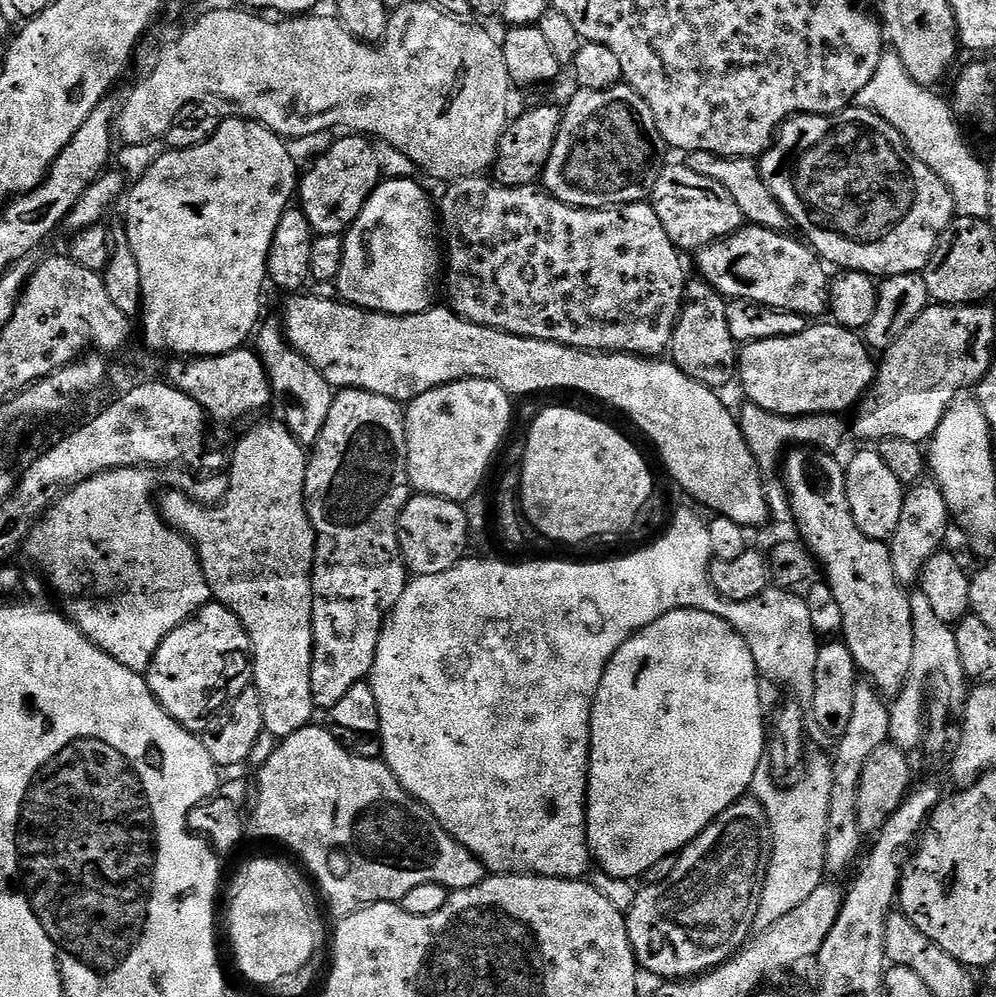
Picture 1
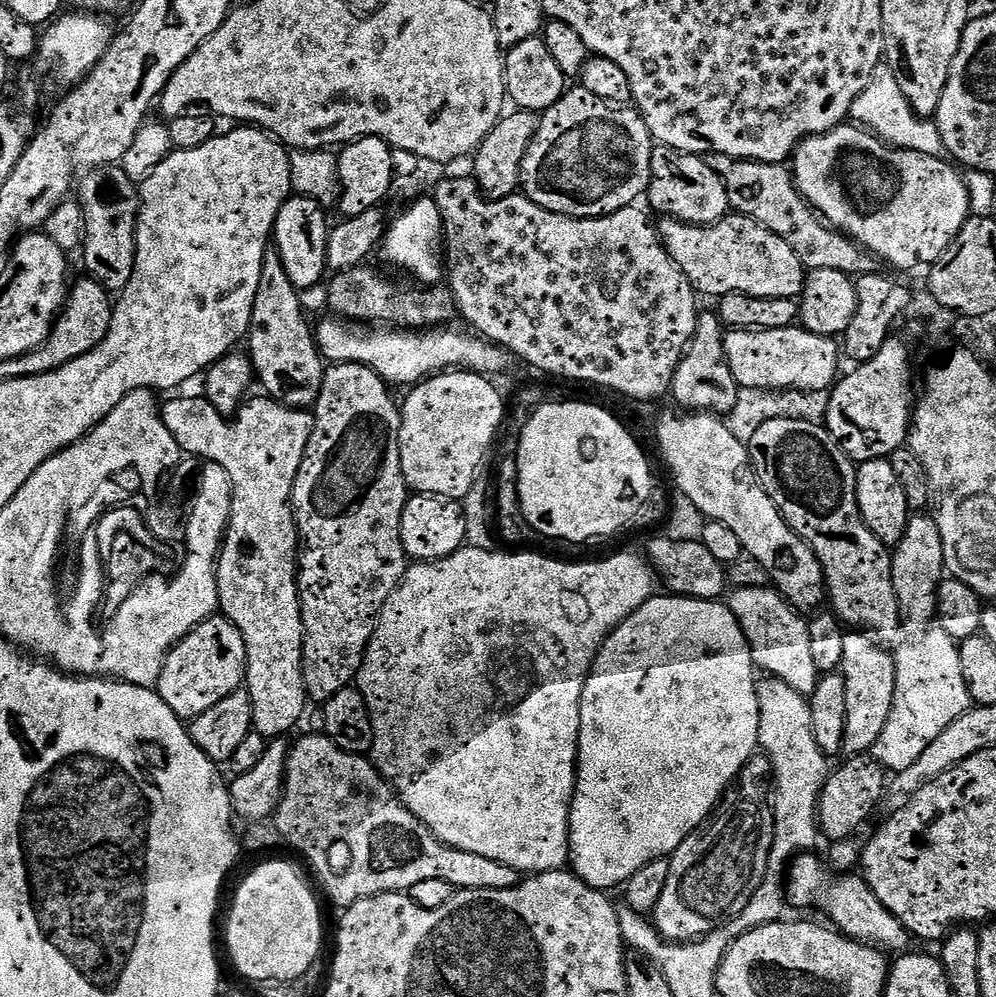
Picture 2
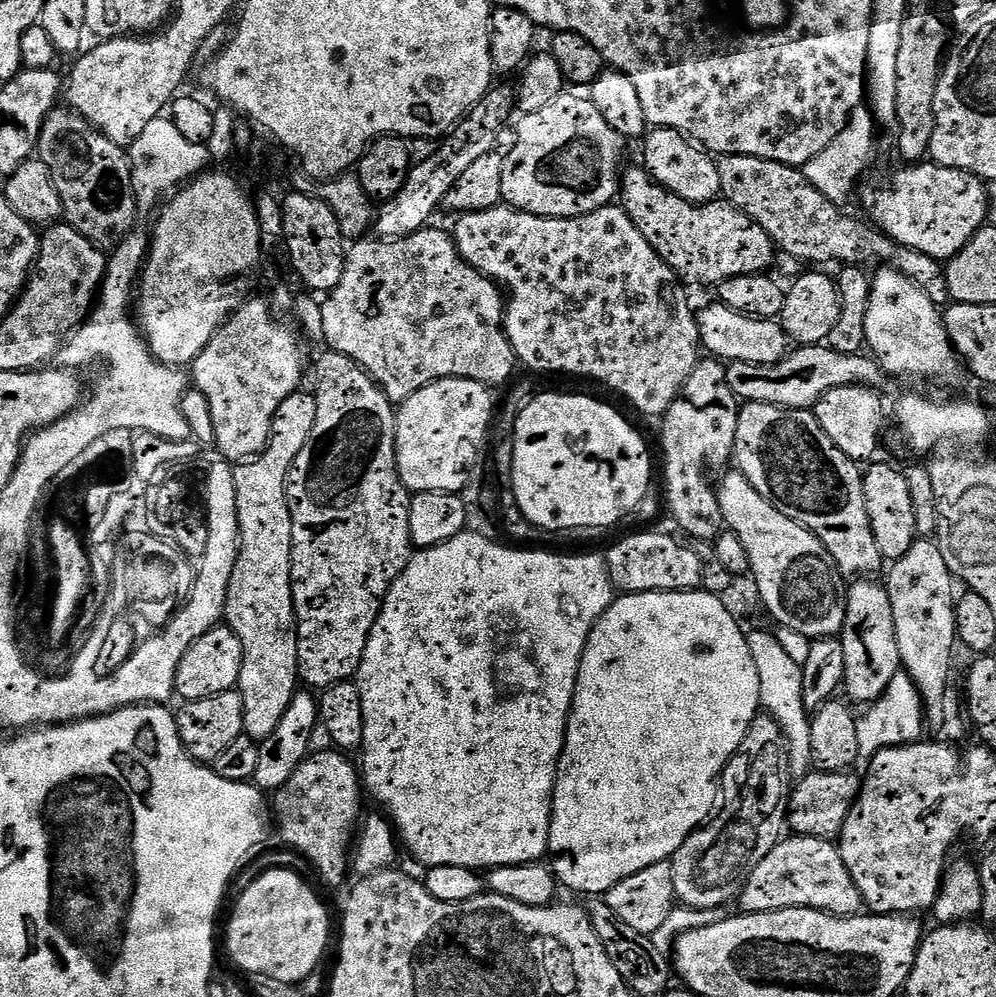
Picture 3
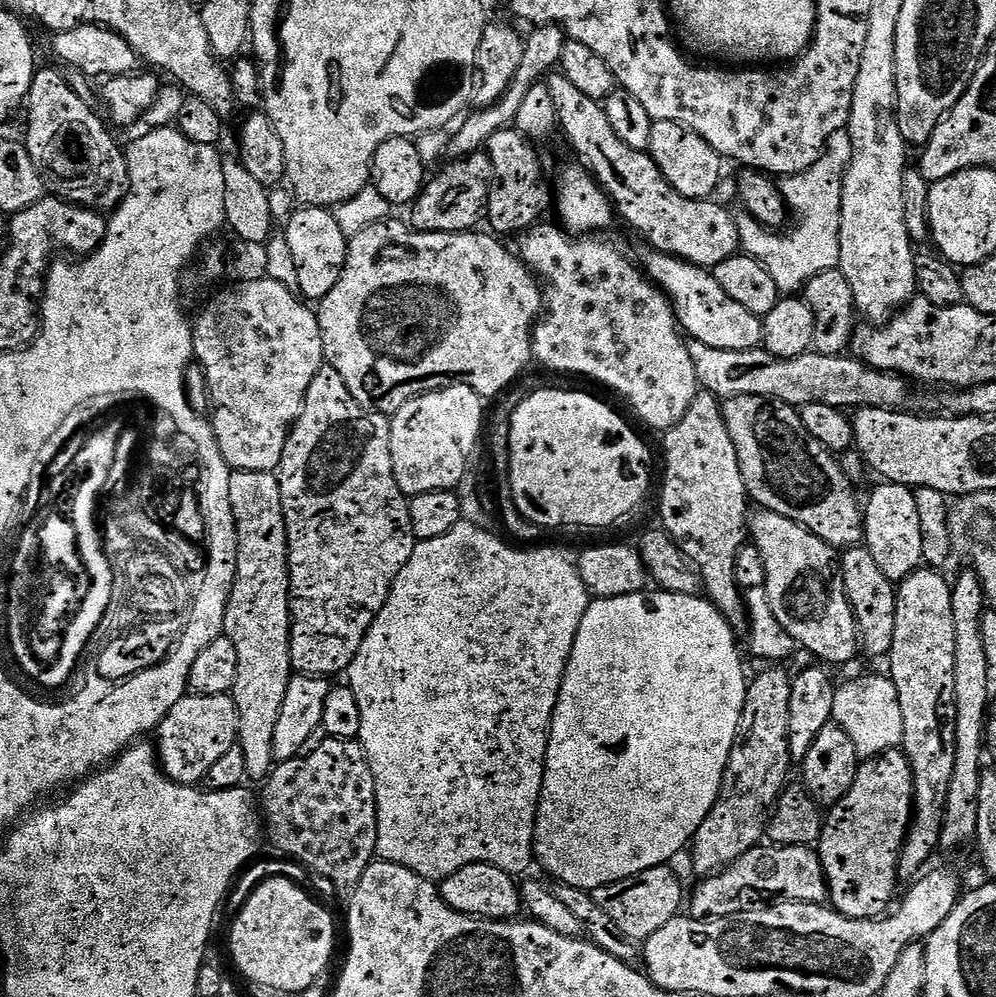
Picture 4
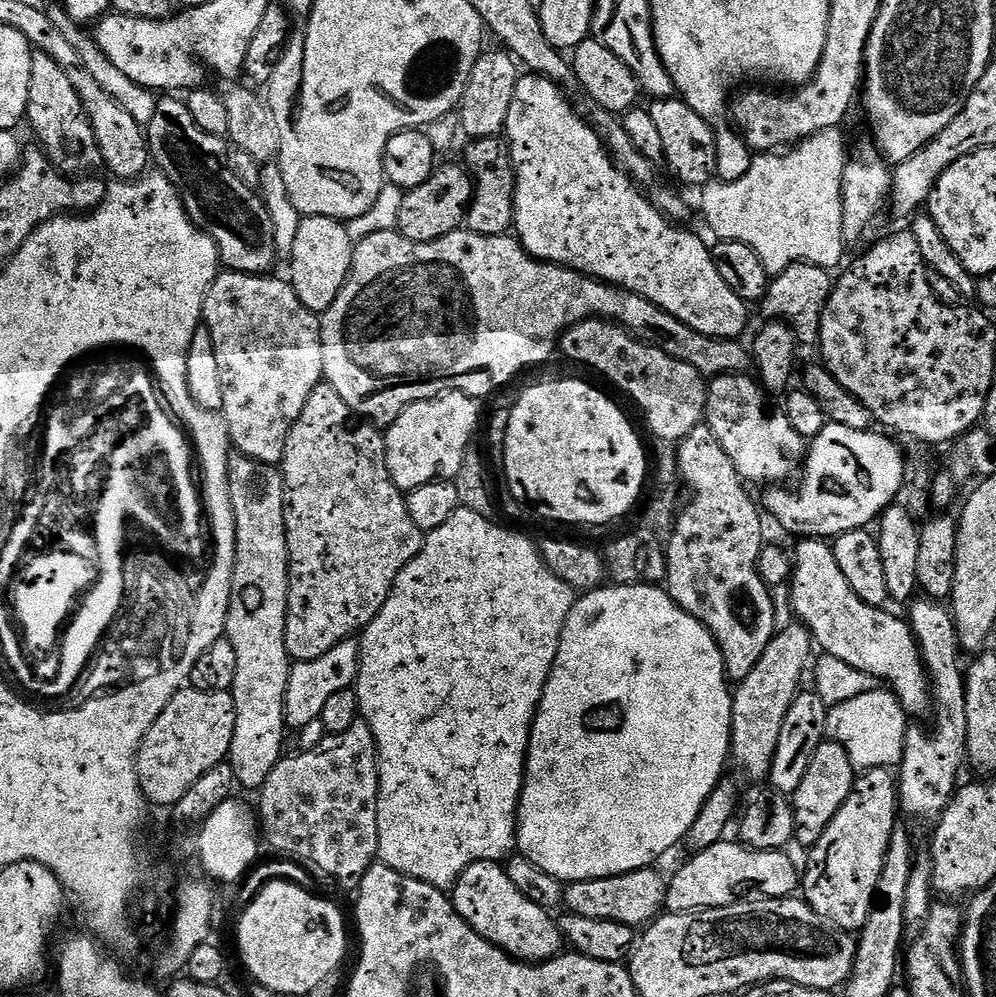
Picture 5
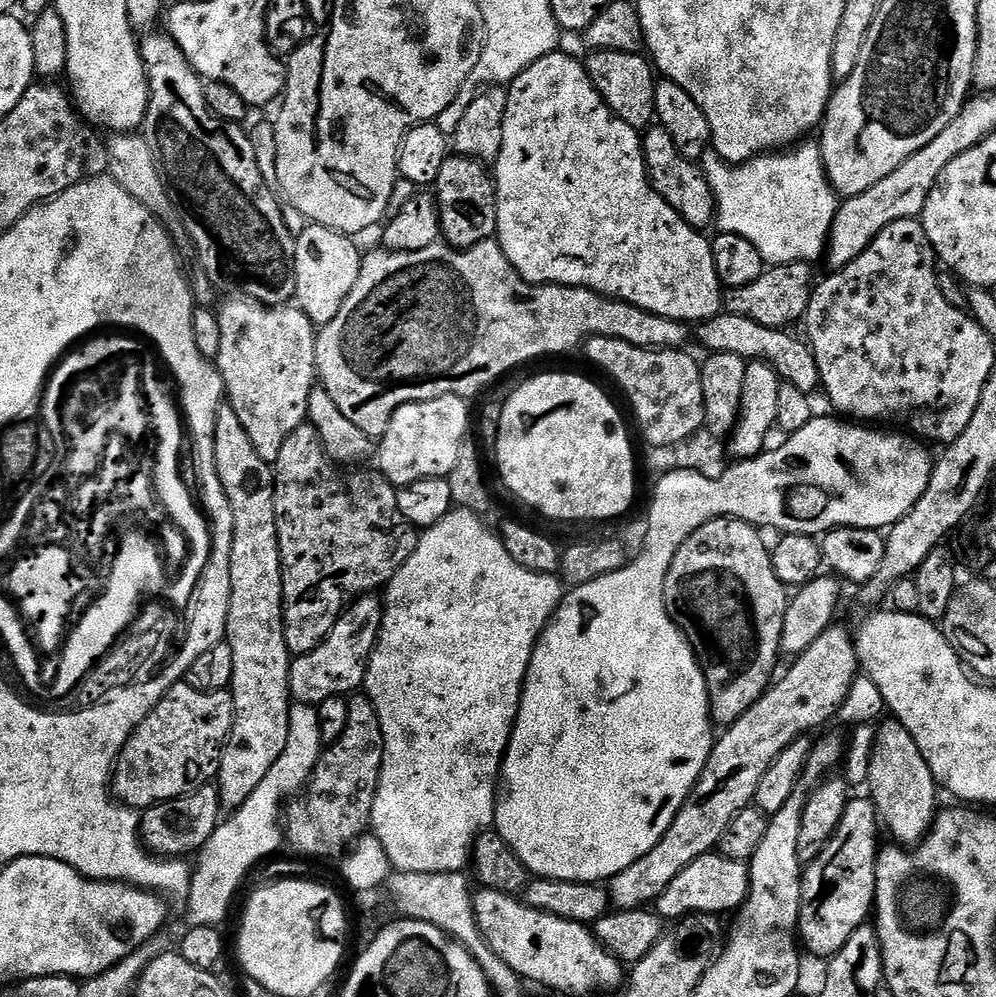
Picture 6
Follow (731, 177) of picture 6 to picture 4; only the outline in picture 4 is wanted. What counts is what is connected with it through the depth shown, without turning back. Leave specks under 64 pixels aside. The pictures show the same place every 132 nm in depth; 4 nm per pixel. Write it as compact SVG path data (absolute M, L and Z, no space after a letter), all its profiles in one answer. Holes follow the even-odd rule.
M843 128L834 134L834 138L830 138L824 154L818 158L818 162L814 162L814 166L810 166L810 170L785 176L779 181L780 193L784 196L788 211L800 223L797 228L773 230L765 228L753 216L736 216L741 249L770 270L770 278L778 282L778 290L782 294L799 293L808 285L810 278L814 278L814 274L839 268L842 186L851 157L850 134L847 128Z

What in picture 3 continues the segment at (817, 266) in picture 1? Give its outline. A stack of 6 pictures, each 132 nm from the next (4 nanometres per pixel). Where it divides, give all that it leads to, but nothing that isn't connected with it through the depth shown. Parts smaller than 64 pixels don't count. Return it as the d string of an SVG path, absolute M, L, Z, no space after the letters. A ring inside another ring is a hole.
M643 166L629 167L620 177L619 207L642 230L642 238L666 261L681 281L718 286L742 274L767 273L778 252L772 239L742 210L717 198L708 204L691 204L666 190Z

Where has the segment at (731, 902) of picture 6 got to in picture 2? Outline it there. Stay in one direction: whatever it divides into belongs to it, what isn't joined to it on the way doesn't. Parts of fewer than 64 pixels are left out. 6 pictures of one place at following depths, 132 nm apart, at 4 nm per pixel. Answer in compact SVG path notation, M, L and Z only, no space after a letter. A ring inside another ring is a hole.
M816 854L796 857L786 880L787 903L791 907L793 904L796 908L821 908L833 920L831 923L849 940L871 944L872 947L888 954L907 953L911 949L908 947L914 944L912 933L908 932L906 926L902 926L902 922L882 906L882 902L878 901L878 896L870 890L864 878L858 874L837 874L827 863L825 864L816 857Z

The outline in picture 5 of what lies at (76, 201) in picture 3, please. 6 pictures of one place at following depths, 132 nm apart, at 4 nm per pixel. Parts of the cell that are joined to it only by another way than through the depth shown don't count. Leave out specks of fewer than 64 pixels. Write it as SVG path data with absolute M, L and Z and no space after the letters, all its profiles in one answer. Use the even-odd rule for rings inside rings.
M39 50L33 51L30 68L30 98L27 123L32 123L36 136L52 167L65 174L88 174L91 168L100 168L102 153L92 129L92 121L86 115L84 101L72 85L67 68L63 68L52 56Z

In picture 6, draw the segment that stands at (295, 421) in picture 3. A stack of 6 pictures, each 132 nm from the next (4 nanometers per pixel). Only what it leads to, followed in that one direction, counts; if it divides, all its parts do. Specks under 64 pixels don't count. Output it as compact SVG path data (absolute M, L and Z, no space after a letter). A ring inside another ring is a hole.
M221 403L214 426L214 462L222 490L230 502L234 518L232 549L230 550L230 606L228 607L228 631L226 642L234 654L234 678L231 694L234 719L232 734L228 737L221 753L218 769L220 803L225 809L235 810L254 794L254 789L266 778L266 773L278 754L286 746L288 733L288 710L290 693L288 690L288 670L290 653L284 637L284 587L280 569L280 543L276 537L276 473L273 465L266 463L254 450L250 434L246 434L238 414L234 414L231 404Z

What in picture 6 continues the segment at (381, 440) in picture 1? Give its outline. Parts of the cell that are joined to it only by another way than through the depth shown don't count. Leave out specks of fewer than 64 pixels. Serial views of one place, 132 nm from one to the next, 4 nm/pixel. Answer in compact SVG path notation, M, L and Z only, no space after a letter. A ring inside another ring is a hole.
M307 422L298 426L298 430L294 430L294 434L290 434L290 438L286 438L286 443L282 445L282 454L278 454L276 459L274 471L276 473L276 537L280 543L280 569L284 587L284 637L289 653L293 657L298 657L314 650L328 637L330 630L340 621L344 609L352 601L357 600L359 596L383 589L388 581L394 578L394 574L404 565L406 558L410 558L410 554L414 554L418 532L410 522L406 522L406 518L402 518L402 514L398 510L396 488L390 481L385 480L376 470L372 470L372 472L356 470L353 471L356 472L353 476L340 476L341 469L337 467L322 446L322 442L318 438L318 430L314 430L312 425Z

